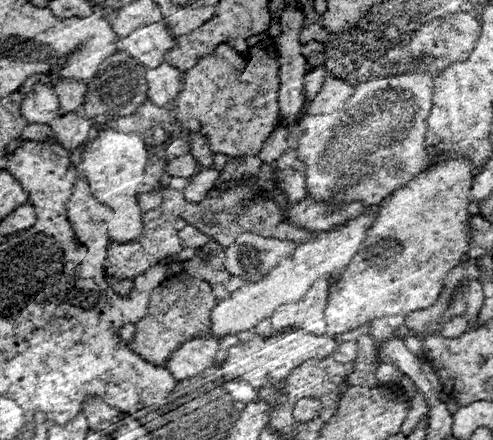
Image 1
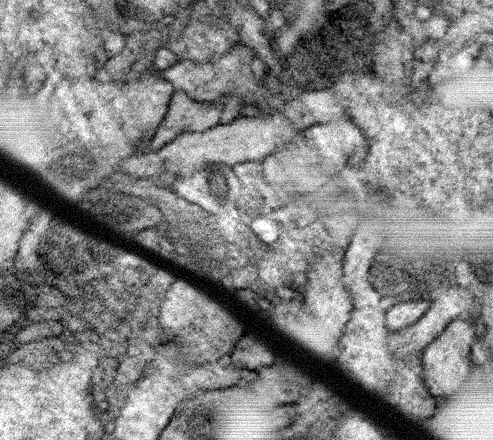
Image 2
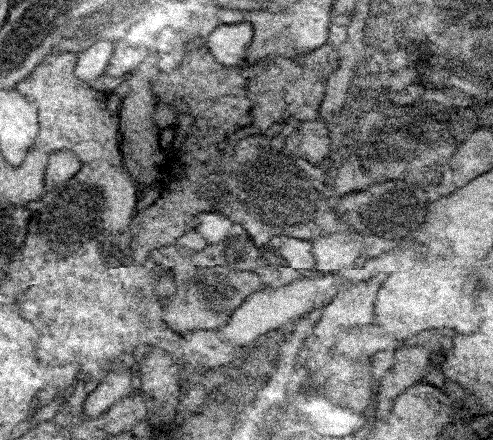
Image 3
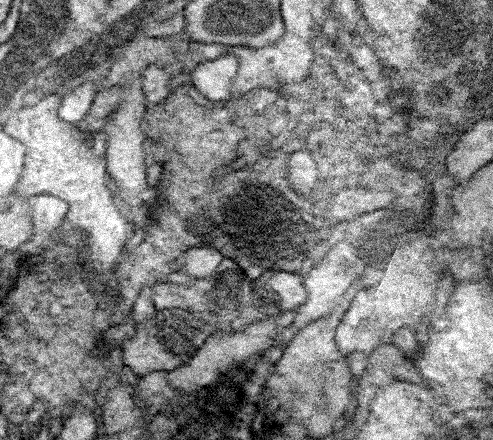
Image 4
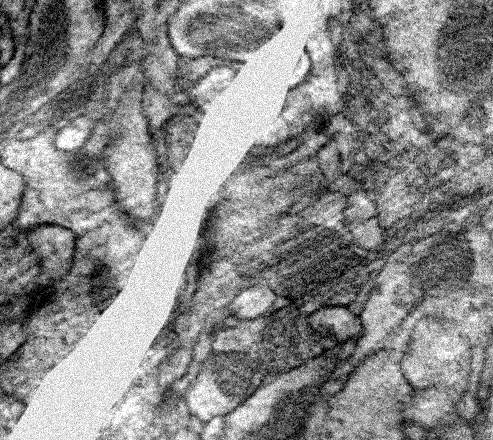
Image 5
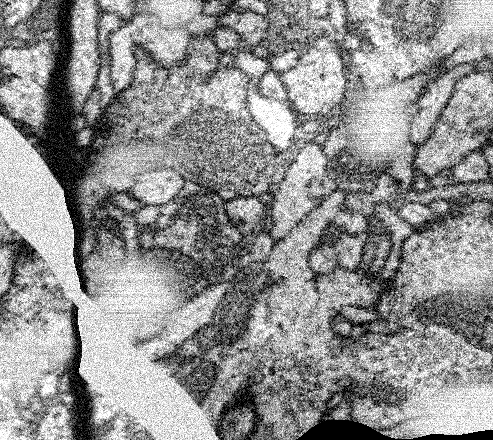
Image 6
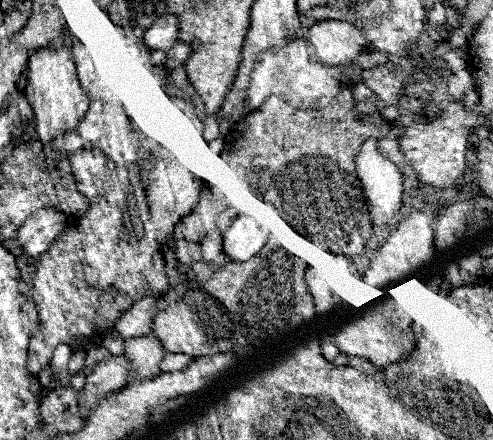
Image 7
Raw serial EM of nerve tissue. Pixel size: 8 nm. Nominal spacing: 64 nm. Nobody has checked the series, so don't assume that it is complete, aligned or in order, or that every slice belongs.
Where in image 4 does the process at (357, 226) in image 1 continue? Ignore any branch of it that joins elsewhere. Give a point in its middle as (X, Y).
(222, 350)

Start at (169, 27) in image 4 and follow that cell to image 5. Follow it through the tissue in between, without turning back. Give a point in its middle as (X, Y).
(138, 48)

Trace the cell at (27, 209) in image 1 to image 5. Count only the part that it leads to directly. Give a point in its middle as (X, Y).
(53, 247)

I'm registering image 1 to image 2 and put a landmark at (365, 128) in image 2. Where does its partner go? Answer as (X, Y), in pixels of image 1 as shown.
(129, 356)

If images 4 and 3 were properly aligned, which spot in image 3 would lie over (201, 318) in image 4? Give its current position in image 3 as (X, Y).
(241, 277)

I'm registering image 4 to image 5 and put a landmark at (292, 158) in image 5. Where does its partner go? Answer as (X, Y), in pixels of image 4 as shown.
(241, 111)

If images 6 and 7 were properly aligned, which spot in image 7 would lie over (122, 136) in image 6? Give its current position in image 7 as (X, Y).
(241, 159)

